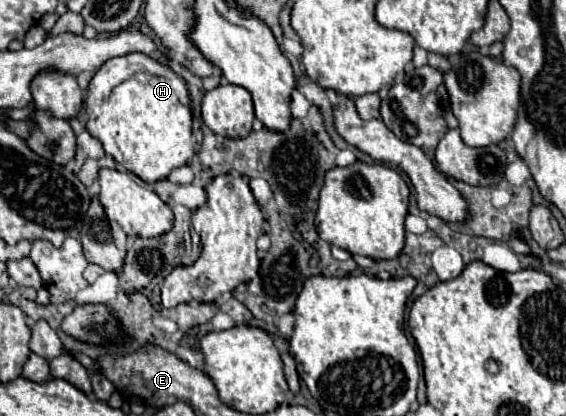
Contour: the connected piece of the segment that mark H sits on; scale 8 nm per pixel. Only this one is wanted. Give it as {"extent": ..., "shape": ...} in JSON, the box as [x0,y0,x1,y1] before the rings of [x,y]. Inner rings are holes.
{"extent":[84,52,196,182],"shape":[[[134,52],[118,58],[106,60],[96,74],[92,76],[86,98],[84,110],[88,114],[86,130],[102,142],[106,154],[110,154],[118,164],[122,164],[128,172],[134,172],[144,182],[158,182],[164,180],[172,168],[188,164],[188,160],[196,154],[196,142],[192,138],[192,112],[190,112],[190,96],[186,82],[170,70],[166,64],[150,58],[148,54]],[[142,72],[142,82],[126,82],[128,78]]]}

